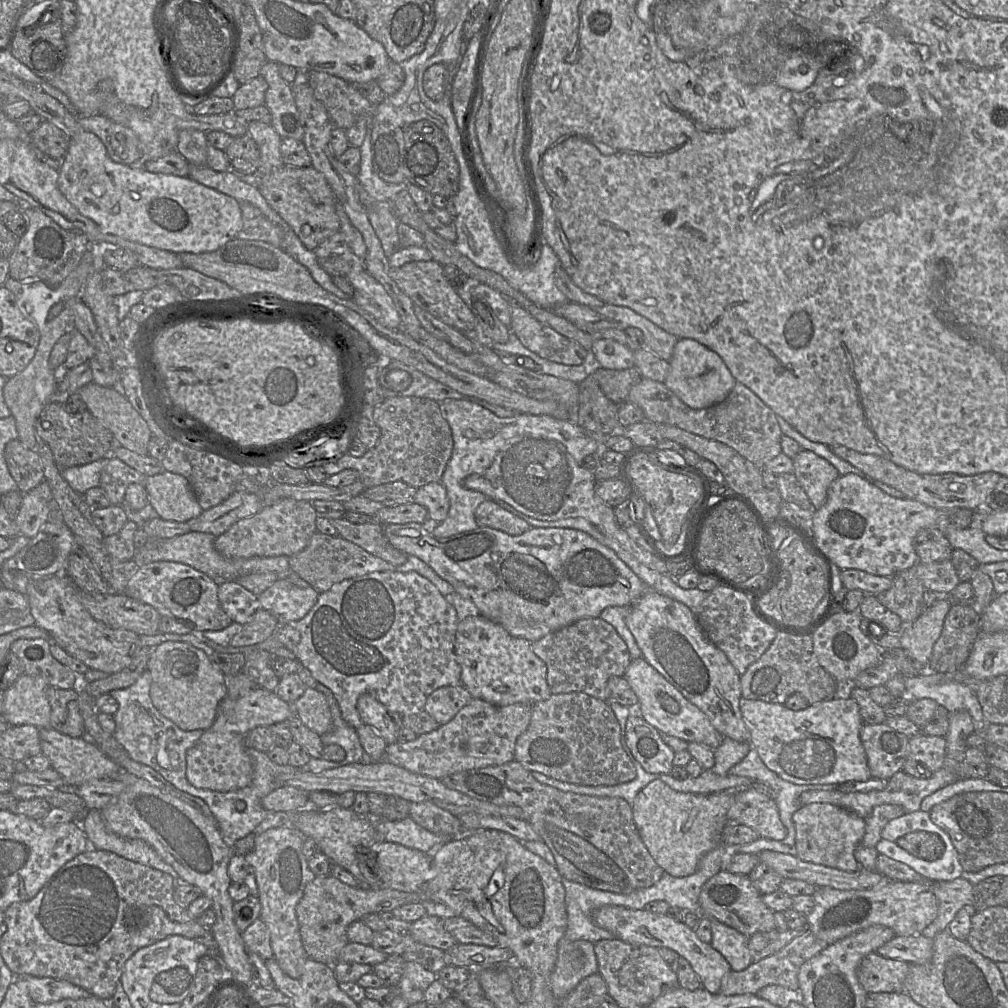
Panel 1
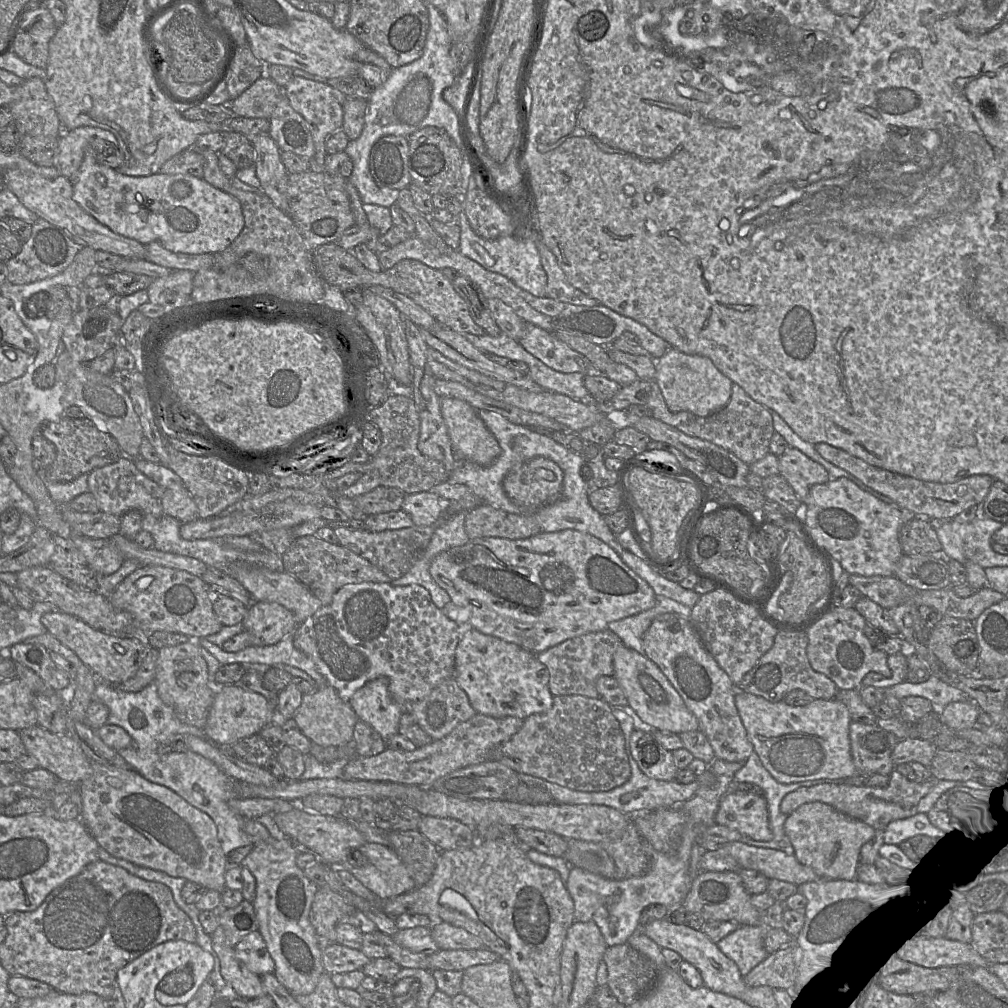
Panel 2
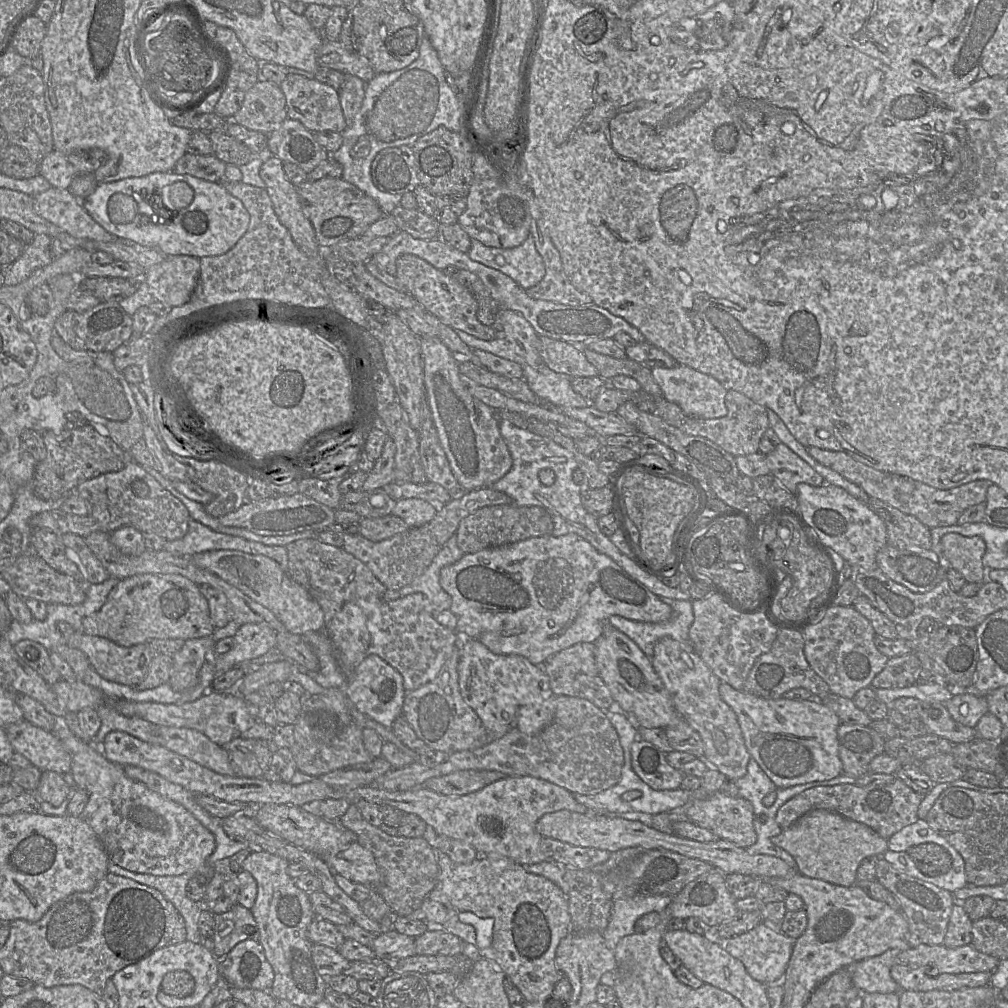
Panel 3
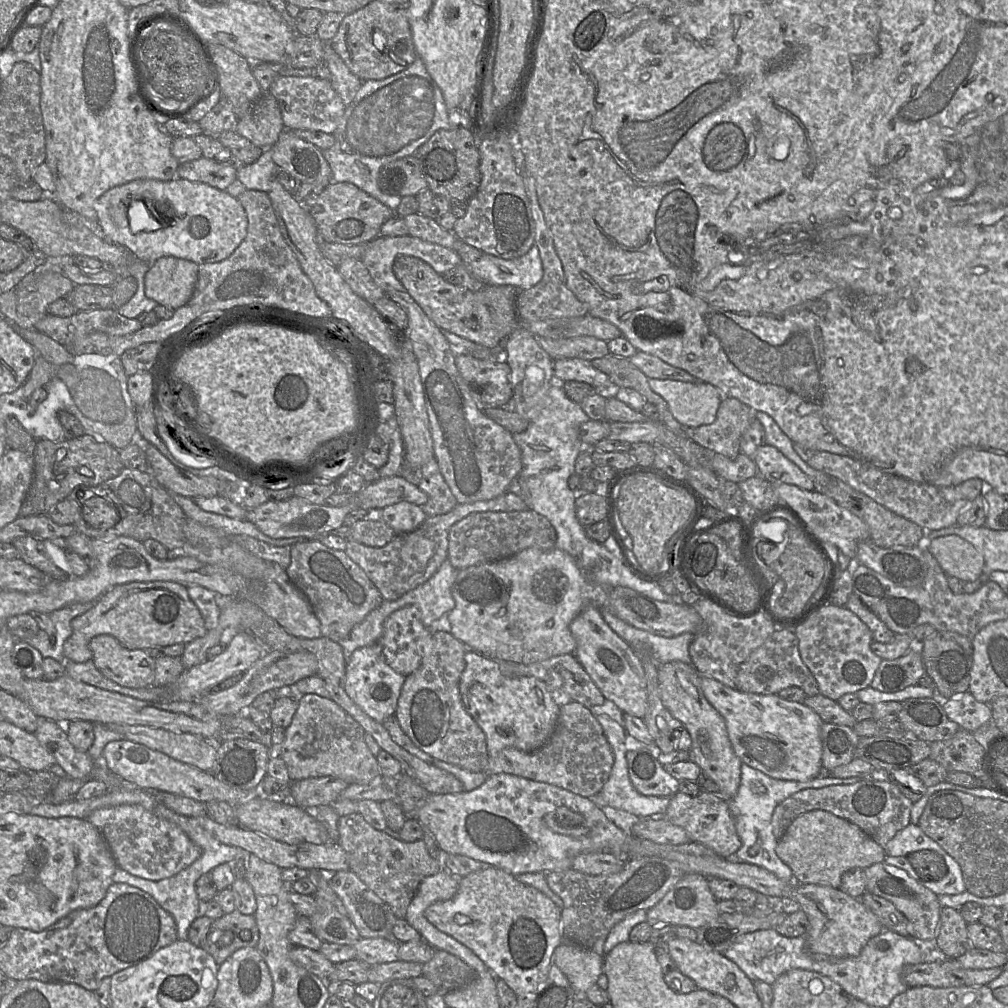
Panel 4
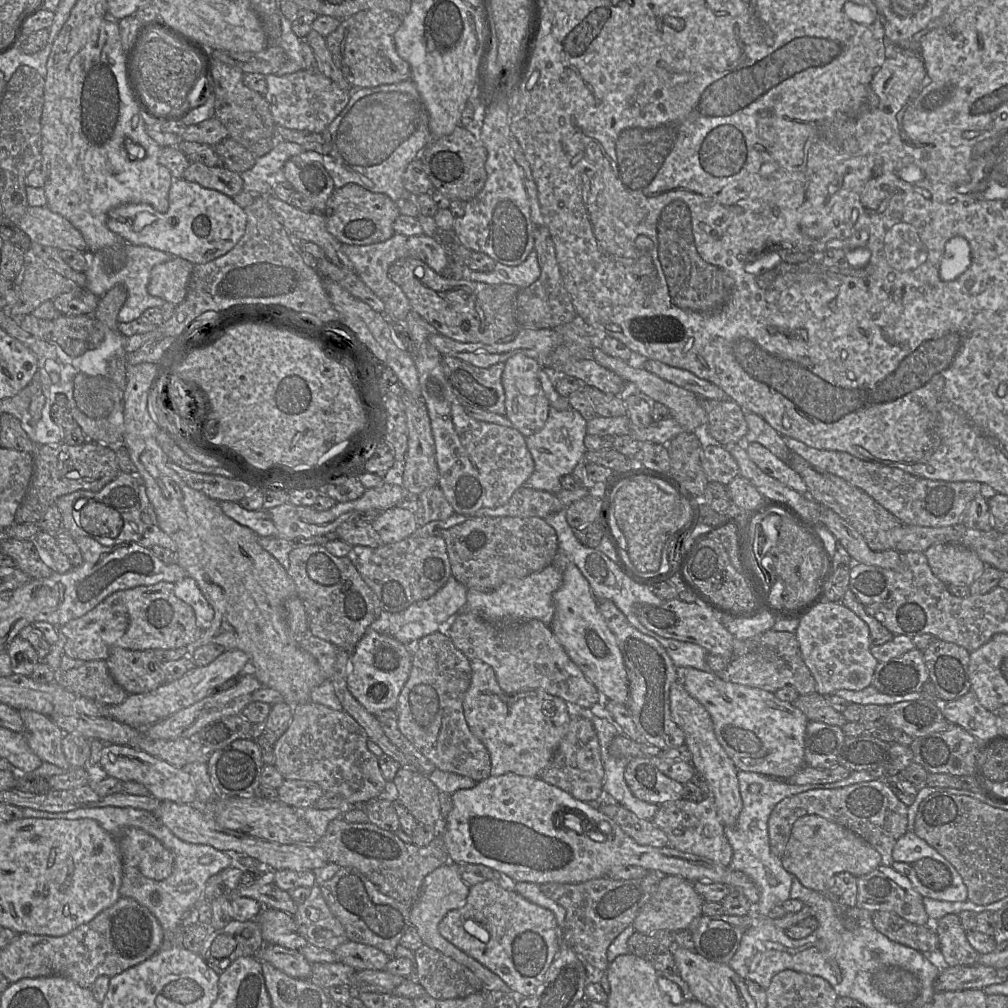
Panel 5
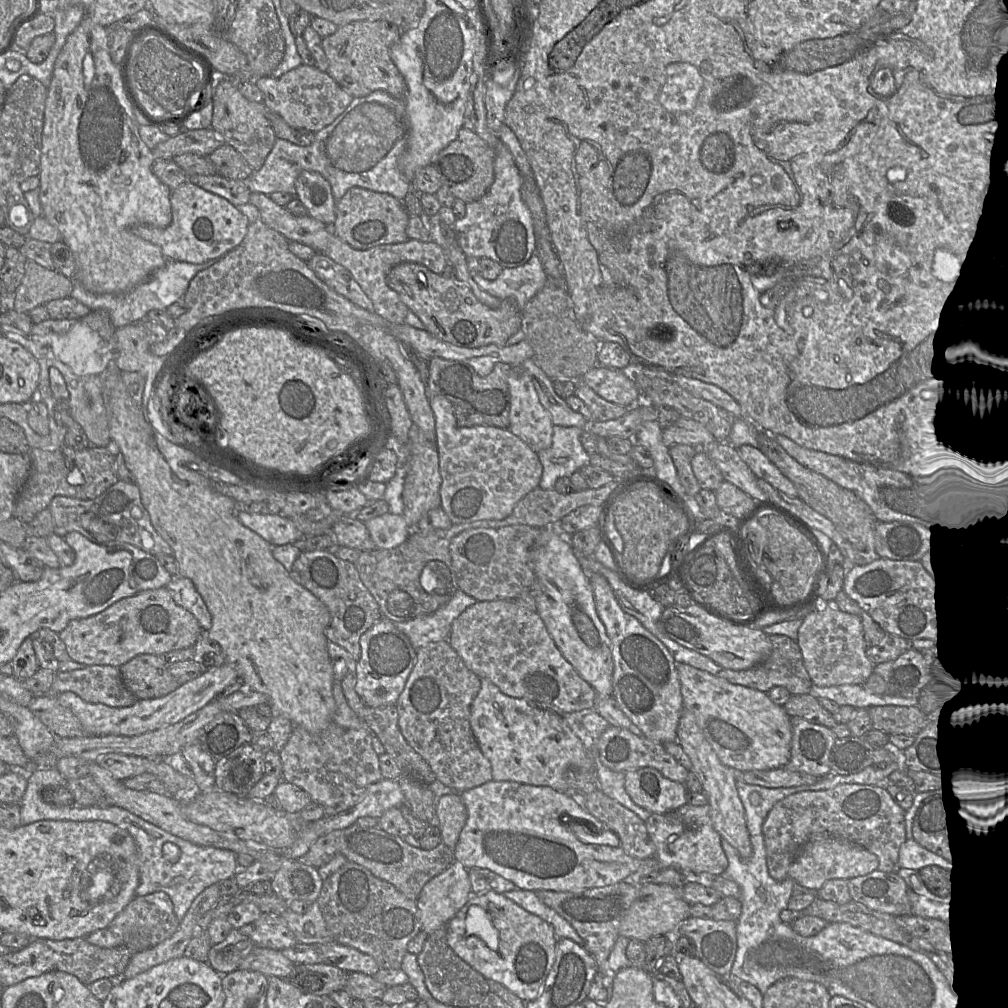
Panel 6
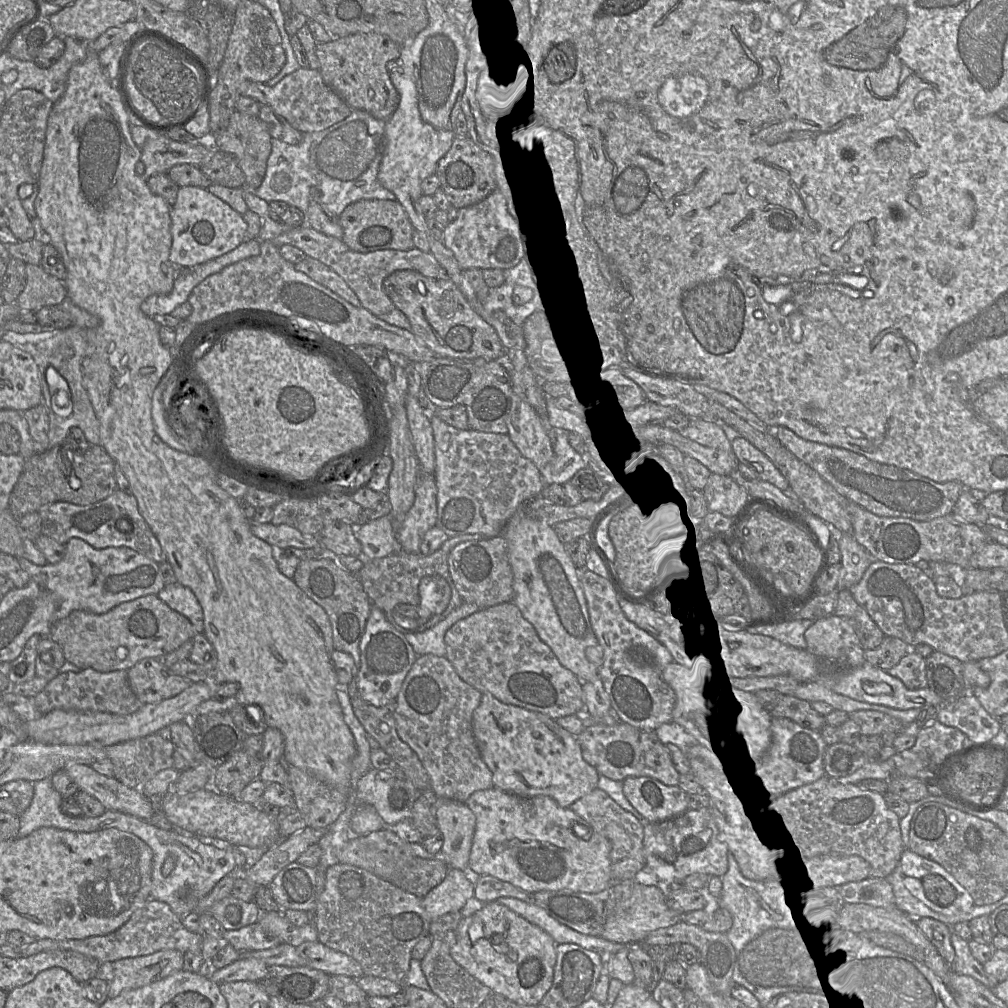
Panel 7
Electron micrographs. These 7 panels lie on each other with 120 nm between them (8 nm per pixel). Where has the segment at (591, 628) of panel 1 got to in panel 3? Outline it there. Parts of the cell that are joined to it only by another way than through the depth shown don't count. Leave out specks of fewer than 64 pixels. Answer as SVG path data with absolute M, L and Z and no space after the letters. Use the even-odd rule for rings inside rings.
M595 643L575 644L548 657L542 669L548 676L552 693L558 696L578 697L574 680L578 674L597 676L599 674L595 660Z

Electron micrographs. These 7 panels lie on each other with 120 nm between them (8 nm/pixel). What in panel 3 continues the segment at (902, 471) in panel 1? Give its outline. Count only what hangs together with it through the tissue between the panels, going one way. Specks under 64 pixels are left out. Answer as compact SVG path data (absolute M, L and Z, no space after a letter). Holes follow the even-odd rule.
M807 447L807 452L822 465L839 473L845 479L861 487L869 496L916 517L930 529L956 525L962 513L973 505L986 501L988 480L975 480L948 490L940 490L907 476L876 470L842 451Z

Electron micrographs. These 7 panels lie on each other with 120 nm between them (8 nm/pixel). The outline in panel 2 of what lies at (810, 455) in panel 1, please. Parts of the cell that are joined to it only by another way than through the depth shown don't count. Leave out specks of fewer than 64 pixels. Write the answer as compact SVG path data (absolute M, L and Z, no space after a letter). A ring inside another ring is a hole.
M790 446L779 456L779 474L791 485L802 503L806 503L813 485L824 484L830 480L828 472L821 464Z

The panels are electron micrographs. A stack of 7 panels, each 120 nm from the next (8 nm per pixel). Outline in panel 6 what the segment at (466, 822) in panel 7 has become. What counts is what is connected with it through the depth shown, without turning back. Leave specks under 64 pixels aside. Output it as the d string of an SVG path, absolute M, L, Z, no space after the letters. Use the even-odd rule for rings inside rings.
M460 794L443 795L437 799L436 813L442 842L454 849L468 816Z

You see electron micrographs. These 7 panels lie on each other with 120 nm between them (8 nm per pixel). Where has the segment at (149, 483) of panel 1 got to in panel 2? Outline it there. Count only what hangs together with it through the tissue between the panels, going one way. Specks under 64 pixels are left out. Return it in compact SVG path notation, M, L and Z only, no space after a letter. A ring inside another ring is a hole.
M183 484L171 485L164 489L162 496L163 513L181 523L198 518L198 508Z

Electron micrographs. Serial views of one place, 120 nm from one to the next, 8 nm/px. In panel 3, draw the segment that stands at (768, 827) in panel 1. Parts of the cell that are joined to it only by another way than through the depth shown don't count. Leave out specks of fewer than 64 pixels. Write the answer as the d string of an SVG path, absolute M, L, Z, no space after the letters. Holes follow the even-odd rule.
M717 791L705 799L689 799L680 810L682 810L688 821L711 831L716 835L717 839L727 840L744 849L757 841L753 825L753 807L746 799L729 797Z

